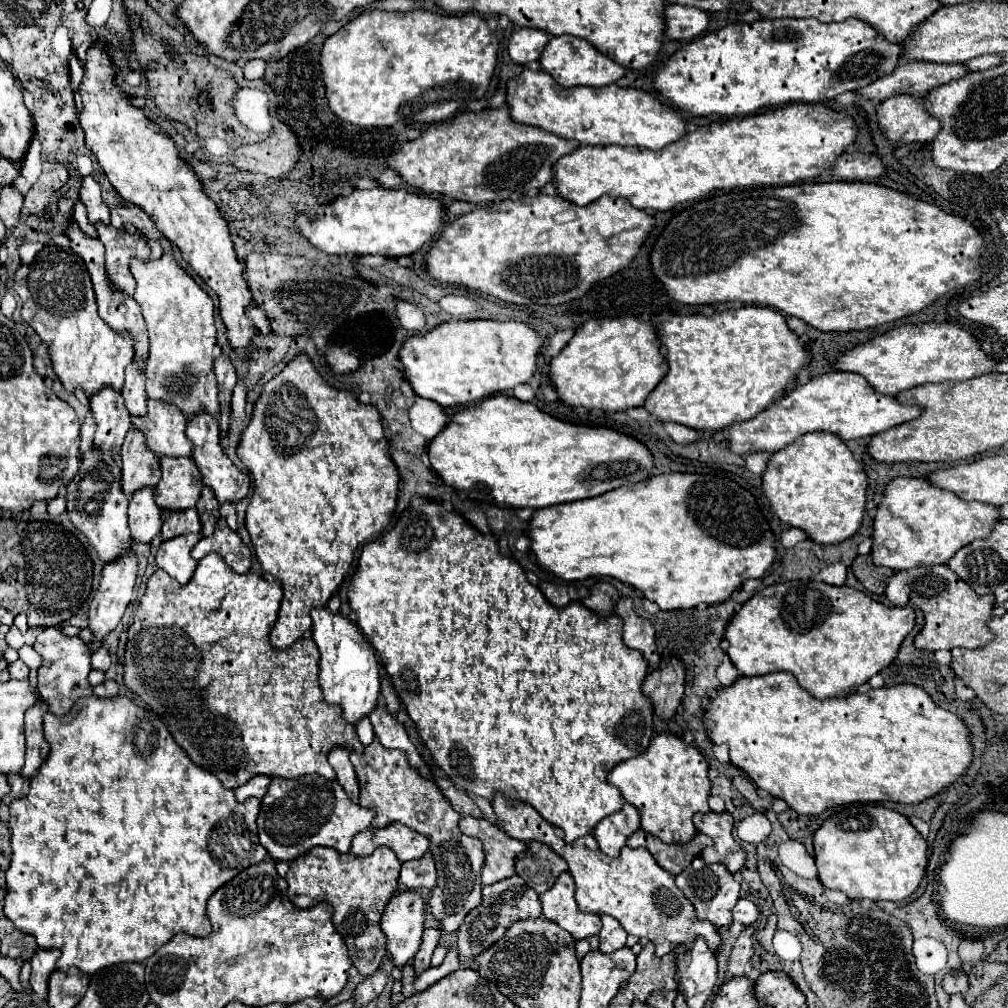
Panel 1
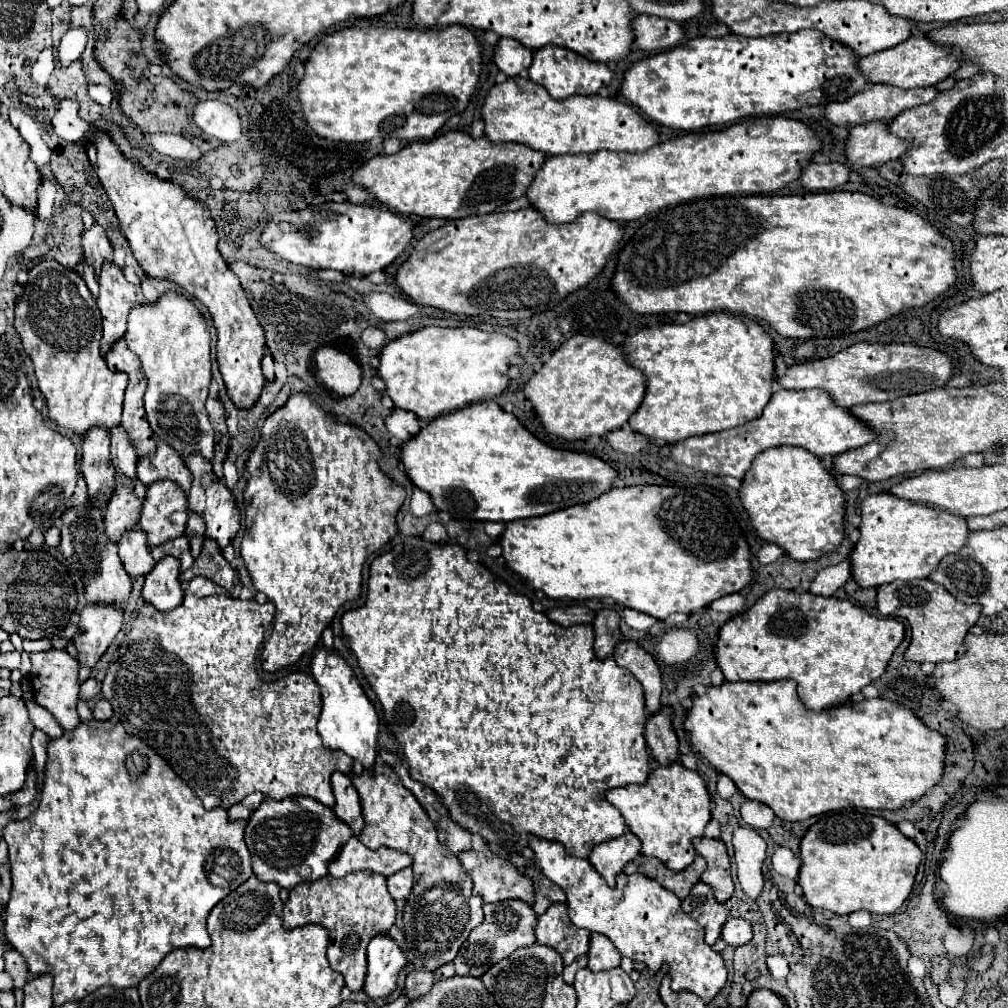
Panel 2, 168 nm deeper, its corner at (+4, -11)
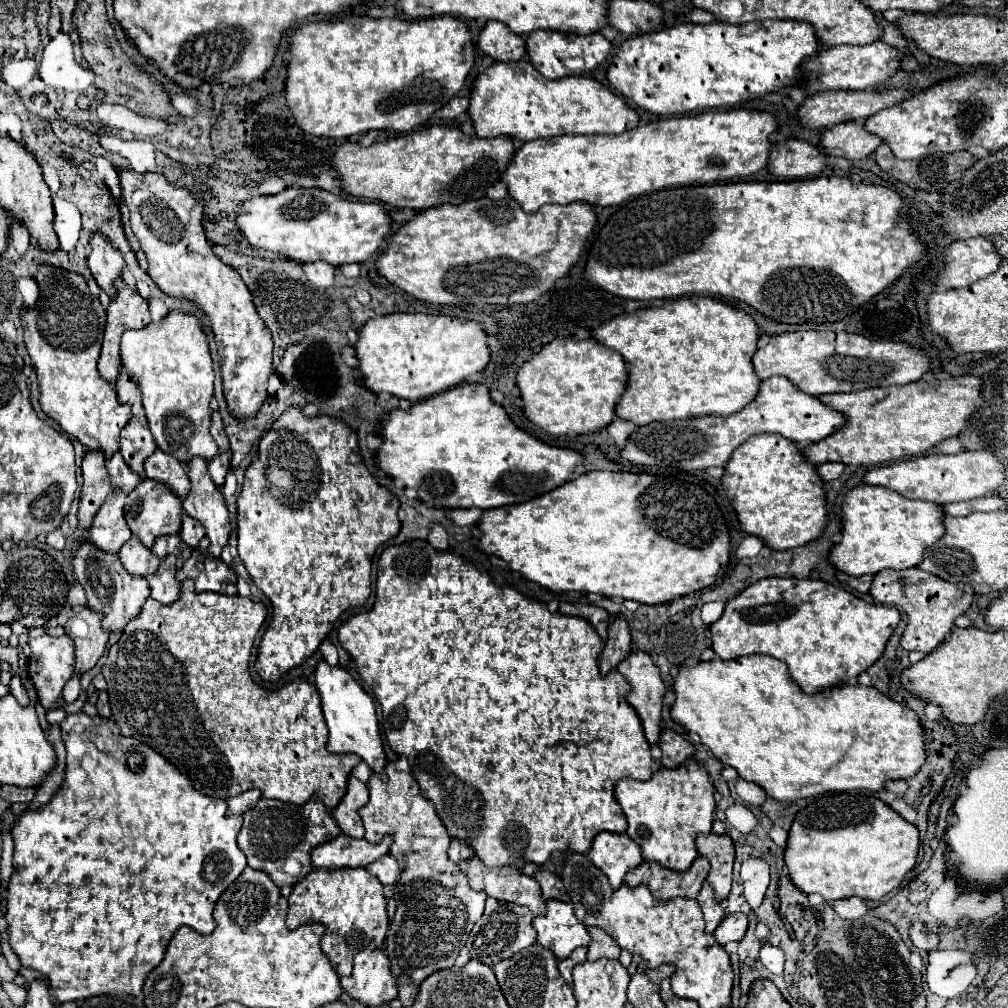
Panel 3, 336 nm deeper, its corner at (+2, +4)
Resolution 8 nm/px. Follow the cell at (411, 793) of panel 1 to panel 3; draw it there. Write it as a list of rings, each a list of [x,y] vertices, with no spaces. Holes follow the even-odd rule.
[[[394,762],[387,763],[385,771],[396,773],[393,776],[387,775],[387,782],[383,782],[377,774],[371,774],[371,780],[367,784],[371,798],[359,810],[359,816],[363,820],[367,842],[381,842],[381,838],[387,834],[393,836],[389,854],[395,856],[401,872],[395,882],[395,888],[393,888],[397,912],[395,912],[393,922],[389,924],[389,932],[387,932],[387,940],[385,940],[385,954],[389,956],[391,972],[395,978],[399,978],[401,974],[407,974],[415,984],[421,984],[433,972],[451,968],[455,964],[455,958],[459,956],[461,948],[465,946],[469,932],[473,930],[473,924],[483,916],[487,896],[485,896],[485,892],[473,892],[469,888],[467,876],[461,874],[459,866],[455,866],[447,858],[447,848],[449,848],[451,840],[449,840],[441,820],[435,814],[433,802],[419,796],[419,786],[417,786],[415,778],[411,776],[411,772],[398,771]]]

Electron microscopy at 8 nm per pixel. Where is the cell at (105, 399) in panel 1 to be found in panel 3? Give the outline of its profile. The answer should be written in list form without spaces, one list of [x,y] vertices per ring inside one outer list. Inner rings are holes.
[[[99,450],[85,452],[81,470],[83,470],[83,488],[81,488],[81,498],[79,498],[79,532],[75,534],[77,538],[75,546],[81,540],[85,540],[99,506],[111,492],[105,458]]]

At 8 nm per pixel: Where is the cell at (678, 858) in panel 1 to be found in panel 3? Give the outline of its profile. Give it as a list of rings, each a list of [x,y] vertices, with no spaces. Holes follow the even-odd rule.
[[[699,856],[691,864],[691,868],[683,874],[677,874],[673,870],[661,868],[657,862],[643,862],[635,870],[631,870],[625,878],[625,884],[629,888],[637,888],[645,884],[653,898],[657,902],[671,900],[671,898],[695,898],[709,874],[709,860]]]

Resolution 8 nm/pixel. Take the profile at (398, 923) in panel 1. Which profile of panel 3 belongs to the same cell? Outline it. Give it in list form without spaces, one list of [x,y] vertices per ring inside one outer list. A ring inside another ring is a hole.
[[[367,946],[363,952],[359,952],[353,958],[353,988],[347,990],[349,998],[361,1002],[363,1006],[381,1006],[381,1004],[389,1004],[391,1000],[397,998],[397,988],[395,988],[395,978],[389,972],[389,958],[383,954],[383,948],[373,948]]]

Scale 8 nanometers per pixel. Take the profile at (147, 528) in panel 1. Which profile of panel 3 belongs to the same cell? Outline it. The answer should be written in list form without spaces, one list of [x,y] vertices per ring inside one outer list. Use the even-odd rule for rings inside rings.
[[[133,536],[121,550],[119,550],[119,560],[123,564],[123,568],[131,574],[131,576],[149,576],[157,570],[159,566],[159,558],[153,556],[153,552],[149,548],[145,548],[137,536]]]

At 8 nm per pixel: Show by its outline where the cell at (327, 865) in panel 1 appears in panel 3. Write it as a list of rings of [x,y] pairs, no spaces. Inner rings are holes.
[[[343,868],[333,872],[313,870],[293,886],[285,924],[289,930],[295,930],[307,922],[321,922],[327,928],[325,938],[321,938],[323,954],[331,960],[339,976],[349,976],[353,968],[353,956],[357,952],[367,948],[371,942],[375,946],[383,944],[389,926],[385,904],[387,898],[383,894],[383,884],[365,868]]]

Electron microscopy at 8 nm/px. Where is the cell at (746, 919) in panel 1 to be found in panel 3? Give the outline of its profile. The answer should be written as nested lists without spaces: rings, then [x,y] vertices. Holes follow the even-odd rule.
[[[729,914],[713,932],[715,940],[725,946],[729,942],[739,942],[747,932],[747,916],[745,914]]]

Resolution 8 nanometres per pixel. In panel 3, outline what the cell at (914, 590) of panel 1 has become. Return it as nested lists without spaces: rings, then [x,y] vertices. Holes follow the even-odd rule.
[[[919,568],[881,570],[873,576],[869,594],[877,604],[895,606],[907,614],[907,628],[901,638],[901,648],[919,650],[923,654],[933,652],[943,640],[949,638],[953,620],[961,616],[973,600],[973,588],[969,584],[951,584]]]

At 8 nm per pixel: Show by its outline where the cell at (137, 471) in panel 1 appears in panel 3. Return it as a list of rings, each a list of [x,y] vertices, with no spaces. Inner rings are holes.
[[[113,490],[105,498],[89,530],[89,542],[95,548],[101,548],[103,552],[119,552],[121,546],[131,538],[131,532],[123,518],[123,502],[125,494],[119,490]]]

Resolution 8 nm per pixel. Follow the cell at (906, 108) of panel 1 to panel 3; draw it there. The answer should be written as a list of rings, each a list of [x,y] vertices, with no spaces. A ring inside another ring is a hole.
[[[843,122],[823,132],[821,152],[825,156],[843,156],[847,160],[861,160],[875,152],[881,138],[869,134],[859,122]]]

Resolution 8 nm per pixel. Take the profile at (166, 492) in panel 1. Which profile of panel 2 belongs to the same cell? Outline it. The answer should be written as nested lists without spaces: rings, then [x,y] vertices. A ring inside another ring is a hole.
[[[159,481],[149,485],[139,527],[147,533],[151,547],[181,537],[187,517],[187,497],[177,483]]]

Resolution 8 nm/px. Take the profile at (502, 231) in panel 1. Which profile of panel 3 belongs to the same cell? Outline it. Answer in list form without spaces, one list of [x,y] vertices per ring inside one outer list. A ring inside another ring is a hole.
[[[481,198],[481,200],[471,200],[465,202],[461,206],[433,206],[427,210],[421,210],[413,220],[409,220],[407,224],[403,224],[389,240],[385,252],[377,258],[377,272],[387,278],[391,284],[395,284],[397,288],[401,288],[403,292],[415,296],[417,300],[429,302],[429,304],[455,304],[455,306],[463,306],[463,304],[527,304],[537,300],[543,292],[551,290],[553,284],[563,278],[569,268],[579,260],[583,248],[585,248],[585,240],[591,234],[591,230],[597,224],[597,216],[593,212],[593,208],[585,202],[573,202],[569,206],[543,206],[537,214],[527,214],[521,210],[521,206],[515,204],[515,200],[511,198],[503,198],[503,200],[491,200],[491,198]]]

